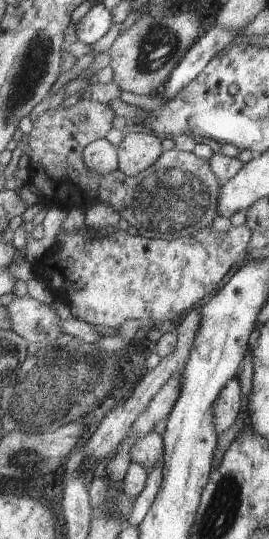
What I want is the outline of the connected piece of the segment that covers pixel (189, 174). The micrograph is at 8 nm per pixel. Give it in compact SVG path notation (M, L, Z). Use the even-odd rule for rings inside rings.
M79 100L69 108L58 107L50 108L43 114L40 114L36 120L33 120L33 129L25 141L30 146L29 165L27 168L34 172L34 179L40 195L50 196L55 189L57 179L63 180L60 183L60 190L55 190L56 198L61 197L62 206L67 207L67 211L72 207L78 209L88 208L94 202L110 202L116 207L118 214L130 226L138 230L140 236L149 239L168 239L187 237L201 231L202 229L211 228L212 220L219 215L219 199L221 198L221 181L217 178L208 159L202 159L188 151L172 149L166 151L149 169L144 170L136 176L129 177L122 174L119 170L110 172L102 176L98 172L90 172L82 160L82 152L88 144L96 139L106 139L106 134L112 128L112 120L115 112L107 104L92 100Z

